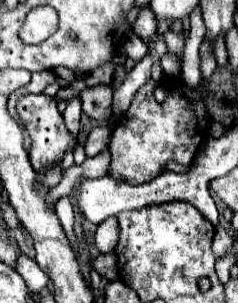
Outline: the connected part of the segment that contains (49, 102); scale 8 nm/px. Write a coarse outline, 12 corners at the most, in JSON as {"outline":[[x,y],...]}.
{"outline":[[25,95],[17,115],[35,171],[57,165],[77,137],[49,95]]}

